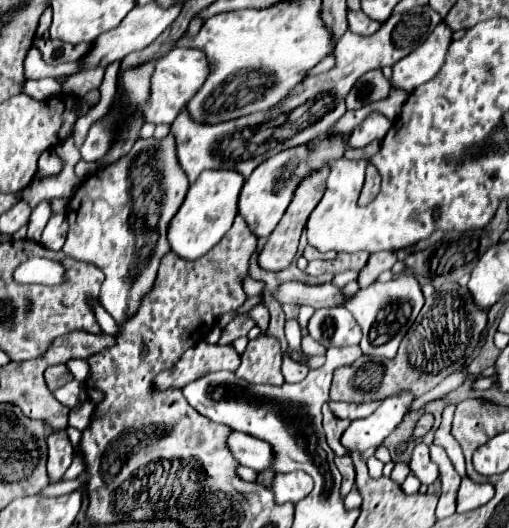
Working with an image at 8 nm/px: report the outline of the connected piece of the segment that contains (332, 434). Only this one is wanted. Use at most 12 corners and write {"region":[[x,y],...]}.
{"region":[[324,404],[324,432],[336,456],[348,454],[340,444],[348,420],[340,420]]}

